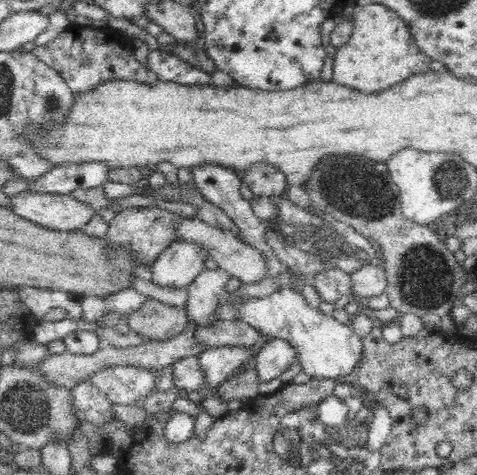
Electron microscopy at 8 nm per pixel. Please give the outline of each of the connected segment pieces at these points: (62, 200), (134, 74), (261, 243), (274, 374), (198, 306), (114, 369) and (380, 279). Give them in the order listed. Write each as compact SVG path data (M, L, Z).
M23 191L11 197L11 210L20 218L49 230L78 230L97 212L71 195Z
M71 22L58 38L45 46L36 45L32 53L57 70L75 94L90 93L113 80L146 84L152 84L153 81L153 77L136 60L133 40L124 33L110 31L107 27L98 28Z
M200 164L193 169L193 181L197 184L196 187L204 193L204 197L209 201L212 201L214 205L223 208L226 215L236 224L239 229L239 238L245 243L254 246L254 248L262 251L265 255L266 261L270 264L270 277L277 277L283 269L283 263L277 258L277 255L266 242L264 238L264 232L266 232L265 226L262 224L262 220L255 216L251 201L244 199L240 194L240 186L242 186L242 175L234 170L232 167L223 166L222 164Z
M275 338L264 344L256 356L255 369L258 377L264 382L278 378L292 364L300 364L298 349L284 339Z
M224 269L204 270L189 284L190 296L186 306L190 322L206 328L212 325L212 318L222 303L224 287L230 274Z
M108 366L94 371L86 380L96 389L100 390L112 404L122 404L122 406L142 407L146 398L158 390L158 369L138 366Z
M364 264L359 270L350 273L351 292L359 297L374 298L385 292L387 272L383 265Z

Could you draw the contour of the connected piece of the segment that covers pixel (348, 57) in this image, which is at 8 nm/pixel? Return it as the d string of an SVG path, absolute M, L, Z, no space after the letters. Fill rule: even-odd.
M378 3L357 9L350 40L337 47L332 57L332 82L362 93L389 90L414 74L428 71L433 61L418 46L408 23L394 9Z

